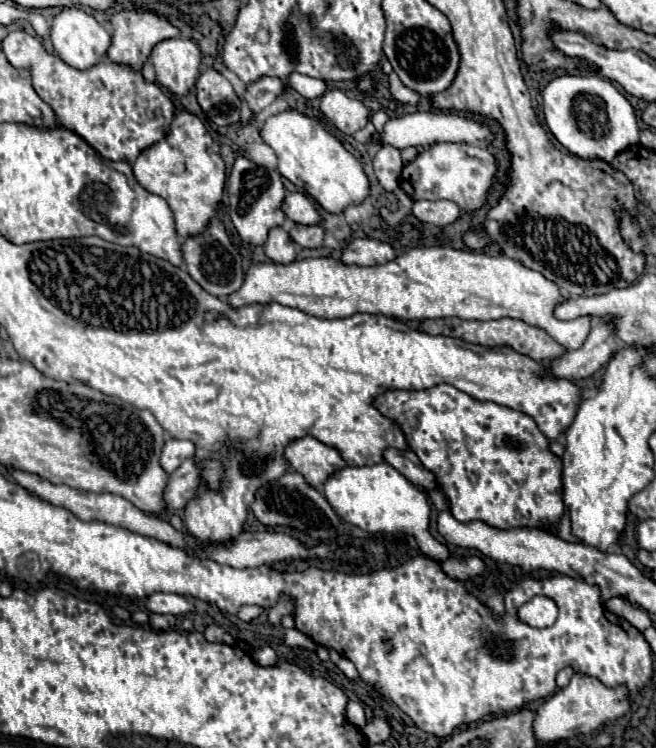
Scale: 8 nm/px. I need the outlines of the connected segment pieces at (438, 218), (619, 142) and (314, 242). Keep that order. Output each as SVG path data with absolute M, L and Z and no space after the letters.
M447 199L415 201L413 203L413 215L423 223L445 227L445 225L451 225L459 217L459 207Z
M563 75L543 91L545 121L557 141L581 159L603 159L607 163L625 147L639 143L639 127L631 103L601 75Z
M297 225L289 227L289 235L299 247L321 247L325 231L321 225Z

